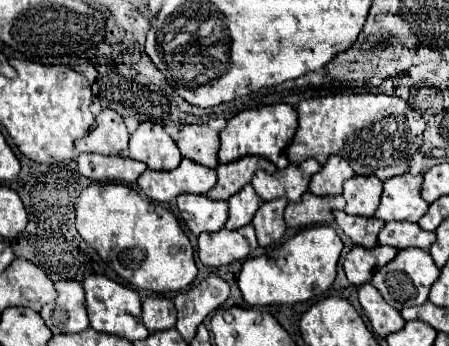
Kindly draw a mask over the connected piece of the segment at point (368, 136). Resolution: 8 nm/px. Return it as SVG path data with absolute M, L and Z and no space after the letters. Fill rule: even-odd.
M335 94L303 100L297 106L299 130L287 150L291 164L315 158L325 164L331 154L349 162L359 176L377 176L381 182L409 170L413 154L423 144L425 120L405 100L387 94Z

